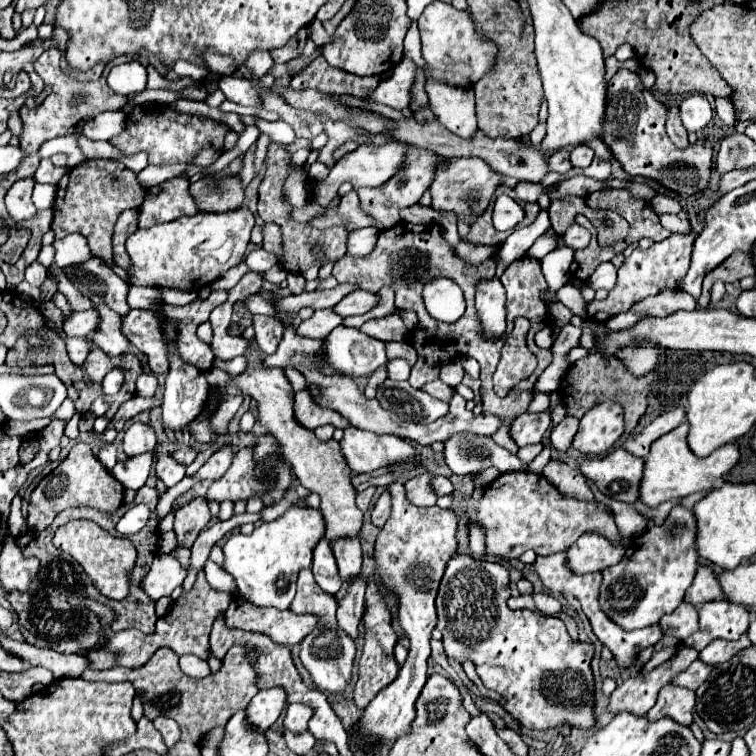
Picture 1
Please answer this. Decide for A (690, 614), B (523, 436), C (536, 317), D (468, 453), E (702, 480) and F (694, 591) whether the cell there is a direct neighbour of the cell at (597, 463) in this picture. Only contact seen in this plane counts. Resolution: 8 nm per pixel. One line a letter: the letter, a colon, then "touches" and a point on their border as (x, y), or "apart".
A: apart
B: apart
C: apart
D: apart
E: touches (640, 479)
F: apart

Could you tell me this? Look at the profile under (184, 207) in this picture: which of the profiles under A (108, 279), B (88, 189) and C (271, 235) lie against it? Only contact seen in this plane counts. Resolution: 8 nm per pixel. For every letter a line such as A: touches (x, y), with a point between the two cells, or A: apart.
A: apart
B: touches (143, 199)
C: apart

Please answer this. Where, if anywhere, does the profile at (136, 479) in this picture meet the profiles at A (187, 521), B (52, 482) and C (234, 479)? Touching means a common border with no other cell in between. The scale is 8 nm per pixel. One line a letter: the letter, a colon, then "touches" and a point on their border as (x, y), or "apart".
A: apart
B: touches (116, 480)
C: apart

